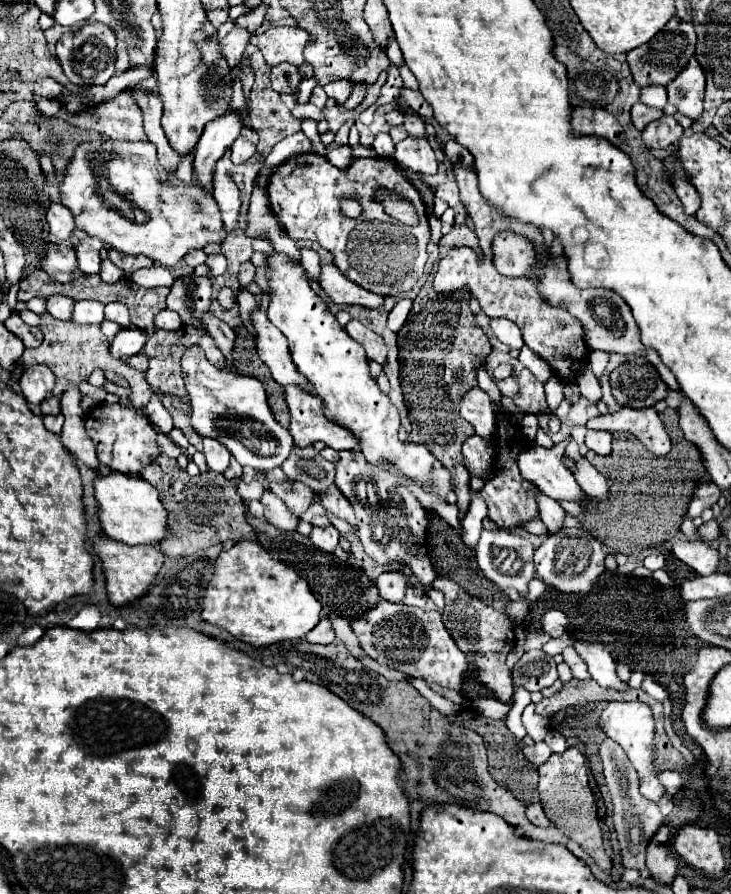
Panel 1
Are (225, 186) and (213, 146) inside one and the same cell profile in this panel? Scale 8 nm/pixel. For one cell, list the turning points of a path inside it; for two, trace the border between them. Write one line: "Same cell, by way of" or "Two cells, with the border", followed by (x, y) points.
Two cells, with the border (212, 192), (216, 179), (217, 165), (219, 164), (219, 161), (225, 156), (225, 153), (229, 151)

